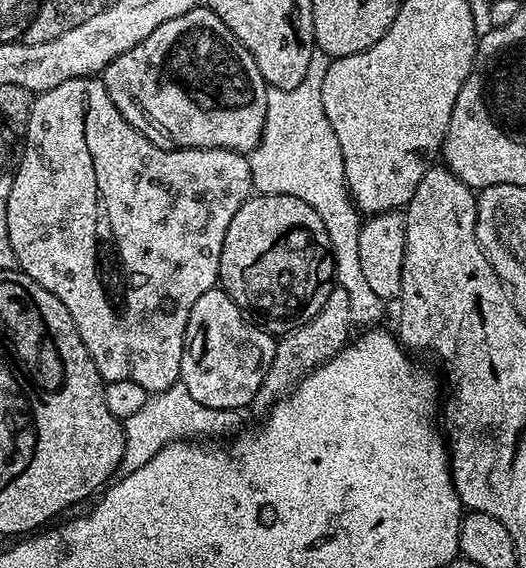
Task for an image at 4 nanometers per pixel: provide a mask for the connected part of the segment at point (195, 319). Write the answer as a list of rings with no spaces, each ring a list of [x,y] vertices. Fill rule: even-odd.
[[[218,286],[207,290],[207,294],[202,294],[199,302],[191,306],[191,318],[187,318],[185,331],[180,381],[187,386],[188,393],[205,407],[245,410],[252,405],[259,386],[263,386],[263,378],[271,366],[271,358],[275,358],[276,349],[274,333],[266,332],[260,324],[250,319],[225,289]]]

